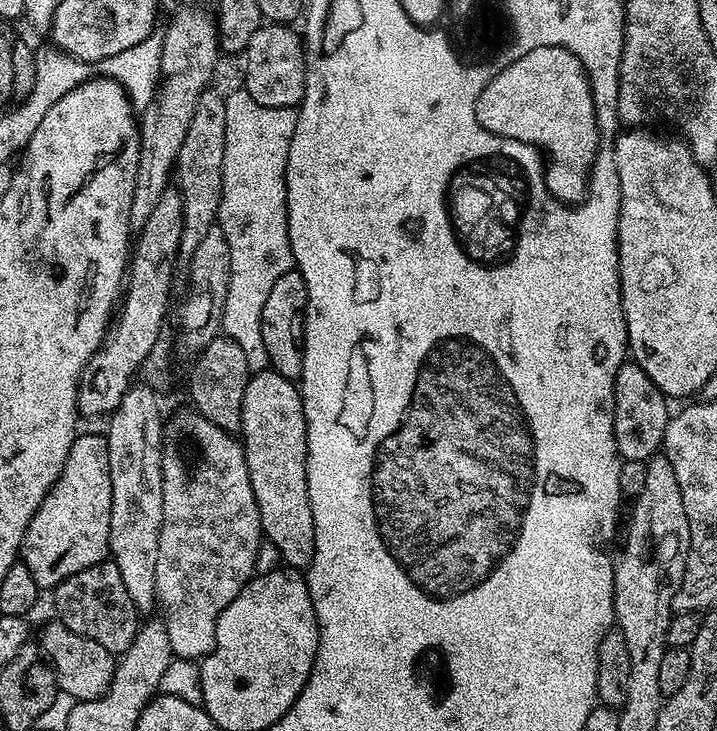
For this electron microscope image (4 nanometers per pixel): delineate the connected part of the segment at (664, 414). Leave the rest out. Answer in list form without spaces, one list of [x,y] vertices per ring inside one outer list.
[[[626,362],[618,370],[614,378],[614,390],[614,442],[620,459],[647,462],[661,451],[670,419],[669,401],[660,393],[658,386],[650,382],[646,370],[631,362]]]

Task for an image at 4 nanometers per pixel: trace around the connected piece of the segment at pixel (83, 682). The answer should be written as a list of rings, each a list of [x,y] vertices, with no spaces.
[[[59,622],[46,625],[40,632],[38,643],[44,659],[51,664],[52,673],[56,675],[59,691],[70,694],[78,702],[98,700],[108,691],[118,660],[110,650],[106,650],[106,646],[98,646],[98,642],[90,642],[90,638],[74,634],[74,630]]]

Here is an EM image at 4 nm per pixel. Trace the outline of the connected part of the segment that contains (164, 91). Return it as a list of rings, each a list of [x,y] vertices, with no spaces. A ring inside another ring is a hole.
[[[180,8],[172,16],[168,29],[162,32],[160,83],[152,101],[139,113],[140,149],[138,174],[134,178],[134,202],[130,202],[129,229],[139,234],[146,218],[170,186],[186,130],[194,118],[194,106],[204,89],[213,83],[216,59],[222,56],[218,24],[204,8]]]

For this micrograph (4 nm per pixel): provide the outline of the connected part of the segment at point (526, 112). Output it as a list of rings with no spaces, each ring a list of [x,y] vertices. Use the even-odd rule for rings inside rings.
[[[553,44],[531,48],[516,60],[512,60],[510,66],[506,66],[506,70],[498,73],[482,90],[480,99],[479,111],[492,112],[493,118],[500,120],[500,124],[491,125],[495,136],[505,136],[531,144],[539,148],[546,157],[542,184],[555,200],[575,206],[588,195],[588,174],[592,170],[592,163],[596,161],[597,152],[602,147],[602,137],[596,121],[592,87],[588,76],[584,73],[584,67],[580,64],[580,59],[575,54]]]

